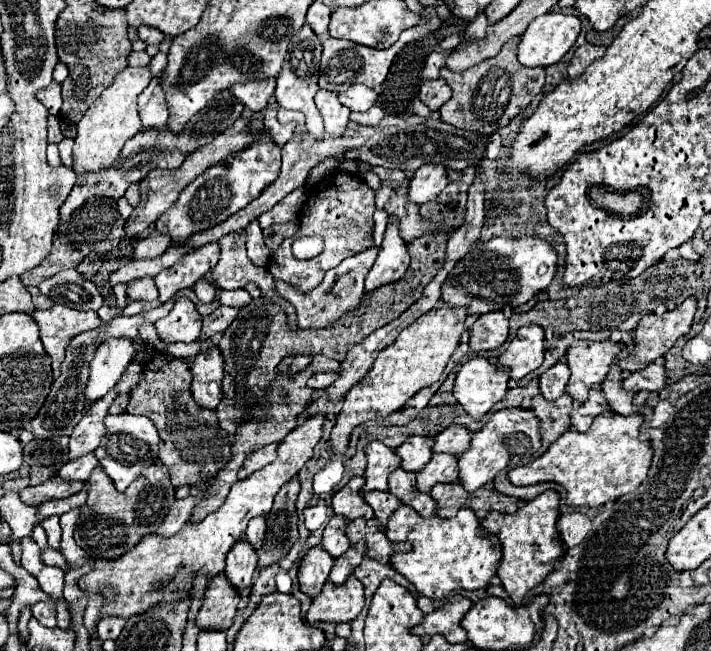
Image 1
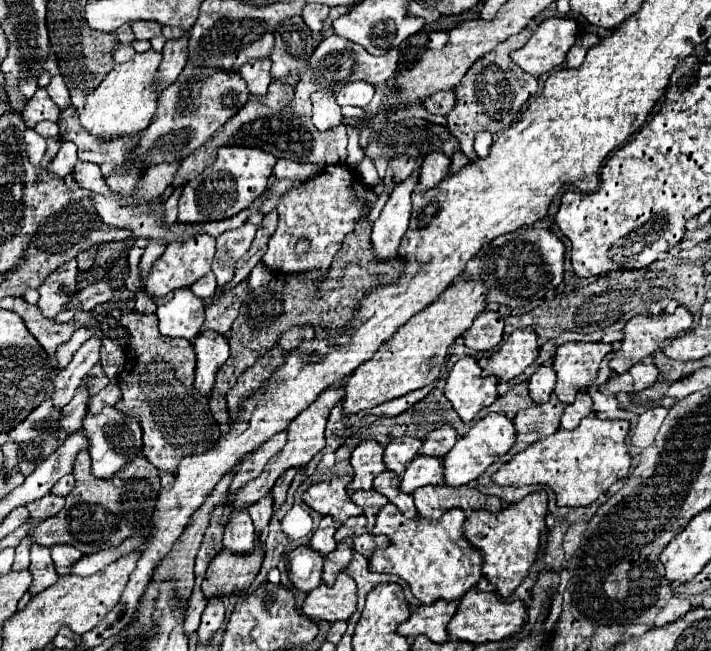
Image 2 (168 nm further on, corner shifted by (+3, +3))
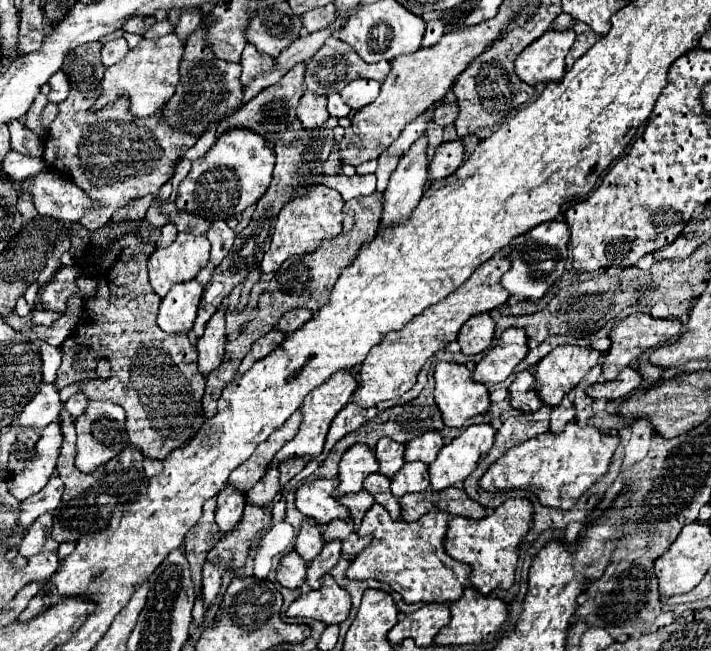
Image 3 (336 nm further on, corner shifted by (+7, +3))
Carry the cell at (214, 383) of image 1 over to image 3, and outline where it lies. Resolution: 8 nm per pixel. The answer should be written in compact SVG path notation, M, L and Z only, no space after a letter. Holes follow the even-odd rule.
M225 302L223 306L211 316L211 320L205 326L203 336L197 340L199 350L199 372L207 376L223 362L225 356Z

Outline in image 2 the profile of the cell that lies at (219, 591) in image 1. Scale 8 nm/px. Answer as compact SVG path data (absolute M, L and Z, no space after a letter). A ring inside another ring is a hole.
M259 534L255 536L255 546L249 554L233 554L229 550L221 550L207 568L207 578L203 580L205 596L227 598L231 592L247 590L255 580L265 554L265 544L259 542Z

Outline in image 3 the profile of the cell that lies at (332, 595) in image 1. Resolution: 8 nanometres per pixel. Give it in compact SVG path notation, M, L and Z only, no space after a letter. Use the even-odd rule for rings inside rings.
M325 574L319 590L303 592L287 610L287 616L293 618L313 618L325 624L341 624L351 610L349 592L337 586L331 574Z

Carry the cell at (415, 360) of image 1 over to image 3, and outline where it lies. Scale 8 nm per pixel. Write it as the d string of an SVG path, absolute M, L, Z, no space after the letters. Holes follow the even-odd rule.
M491 258L489 262L481 264L471 274L471 278L467 278L445 300L441 300L439 304L423 310L403 330L385 334L385 338L369 350L365 362L361 364L359 386L353 392L353 402L361 408L371 408L371 406L375 406L383 400L393 400L393 398L399 398L405 392L409 392L417 382L417 376L419 376L423 364L437 350L441 350L445 344L449 344L457 338L461 326L469 320L469 316L489 312L489 310L505 304L509 294L499 284L499 278L505 270L509 270L509 260L507 258Z

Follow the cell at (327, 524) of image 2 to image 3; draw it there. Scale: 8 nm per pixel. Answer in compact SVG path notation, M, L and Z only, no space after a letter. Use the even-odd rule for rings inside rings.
M305 518L297 534L295 550L301 554L301 558L305 558L305 562L311 562L313 558L317 558L323 546L325 546L325 540L321 534L321 526L313 518Z

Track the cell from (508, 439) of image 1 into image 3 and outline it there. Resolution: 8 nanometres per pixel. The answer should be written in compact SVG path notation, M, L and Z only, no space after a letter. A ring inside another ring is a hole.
M473 424L451 444L443 446L437 460L429 464L431 488L445 490L461 484L477 468L481 456L491 450L493 438L495 428L491 424Z

